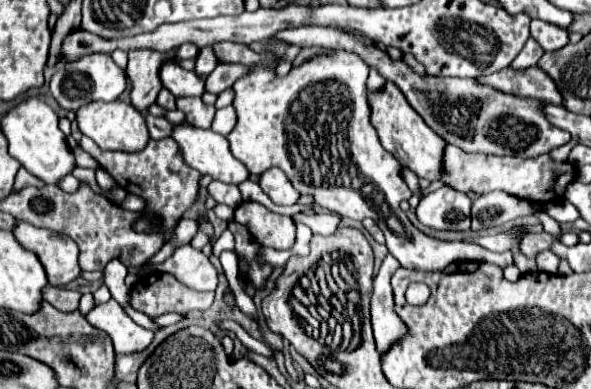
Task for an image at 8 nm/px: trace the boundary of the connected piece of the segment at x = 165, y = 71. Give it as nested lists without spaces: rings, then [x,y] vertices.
[[[177,62],[163,64],[161,82],[177,98],[203,96],[203,92],[205,92],[205,80],[199,78],[195,72],[183,70]]]

